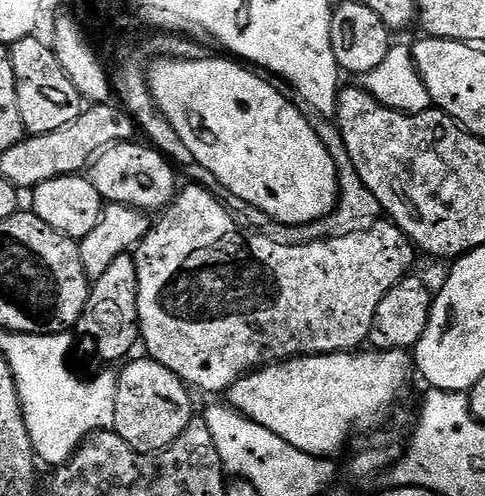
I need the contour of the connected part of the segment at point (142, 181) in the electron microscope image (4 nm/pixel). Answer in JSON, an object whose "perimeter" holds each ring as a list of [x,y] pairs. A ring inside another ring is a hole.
{"perimeter":[[[138,141],[106,148],[94,156],[88,168],[88,177],[92,185],[96,185],[96,193],[100,193],[106,203],[119,203],[143,213],[158,213],[170,206],[176,194],[174,174],[175,168],[162,152],[149,145],[141,147]]]}

